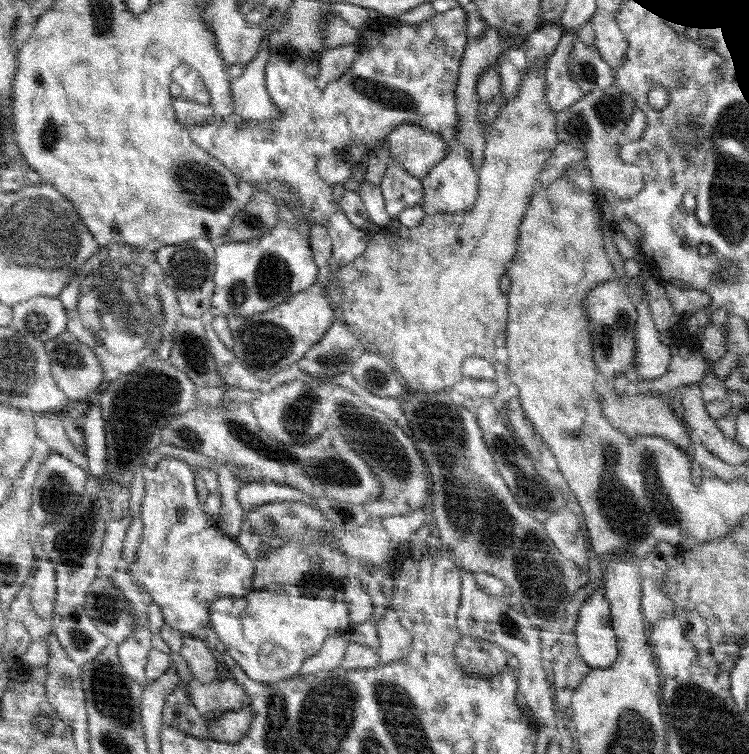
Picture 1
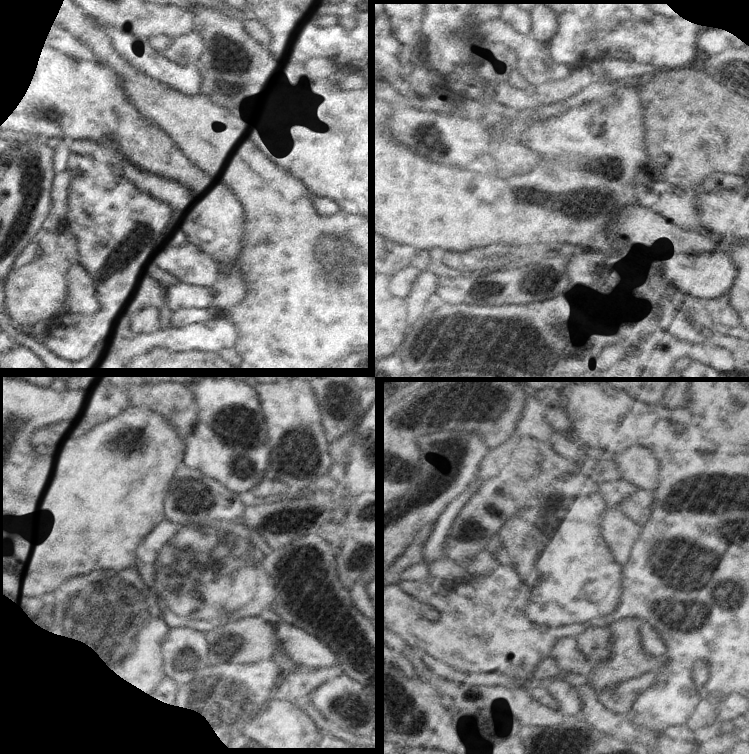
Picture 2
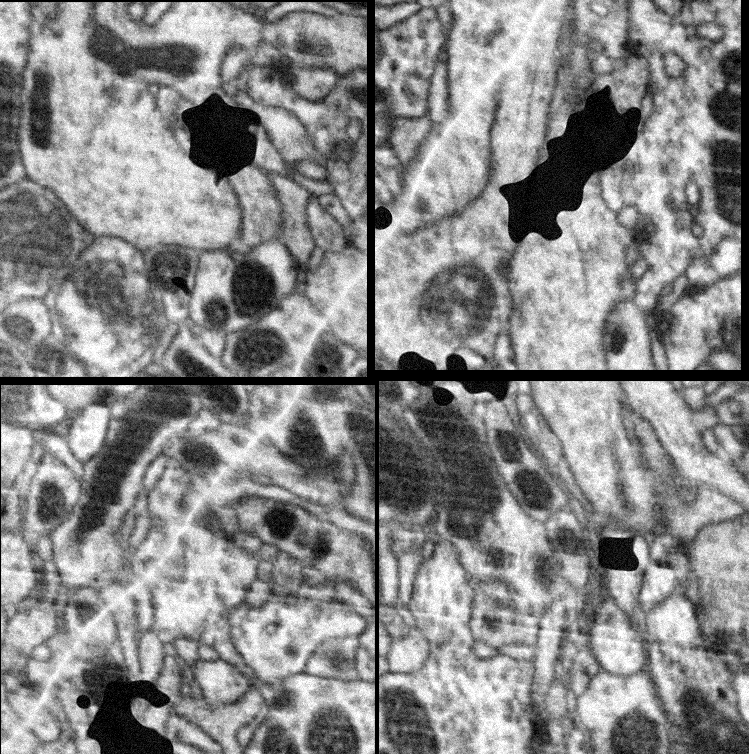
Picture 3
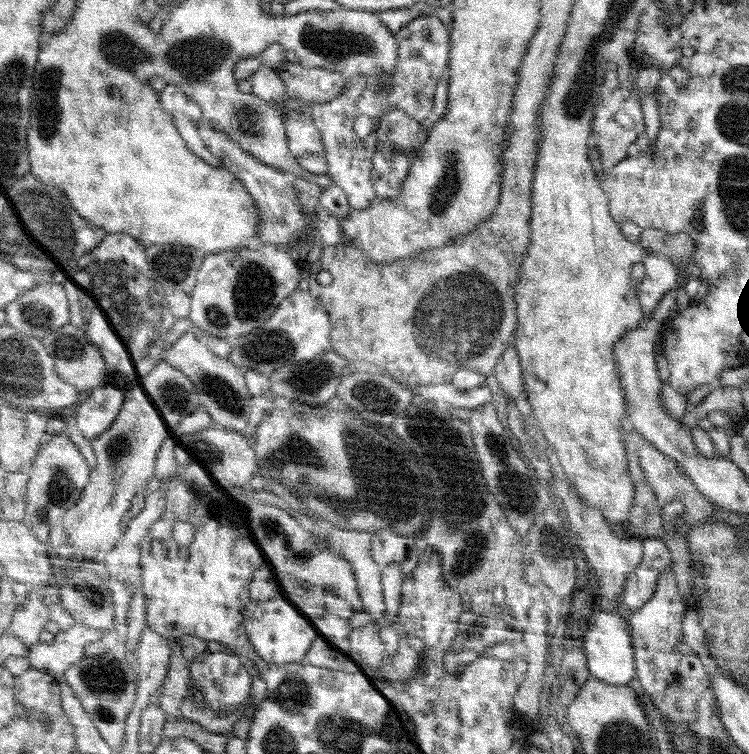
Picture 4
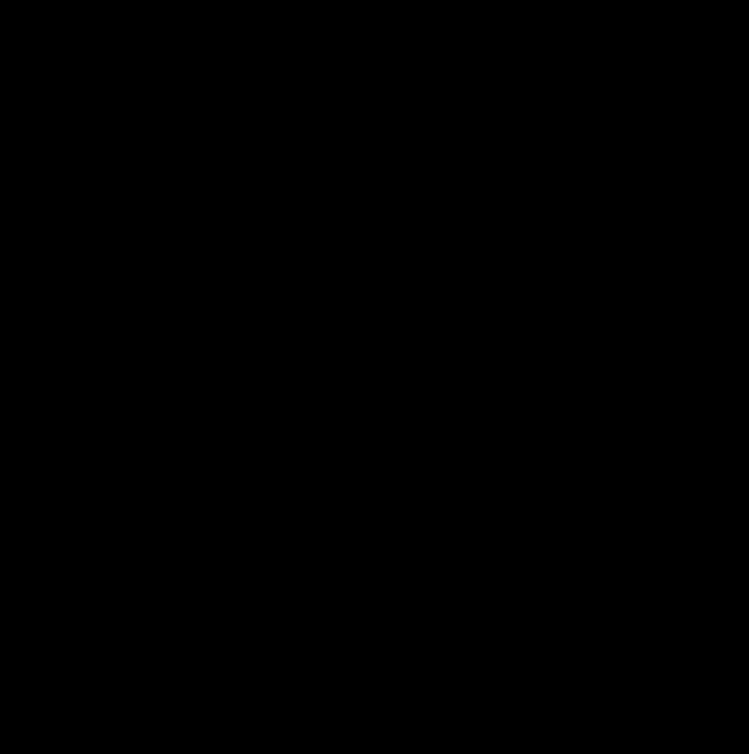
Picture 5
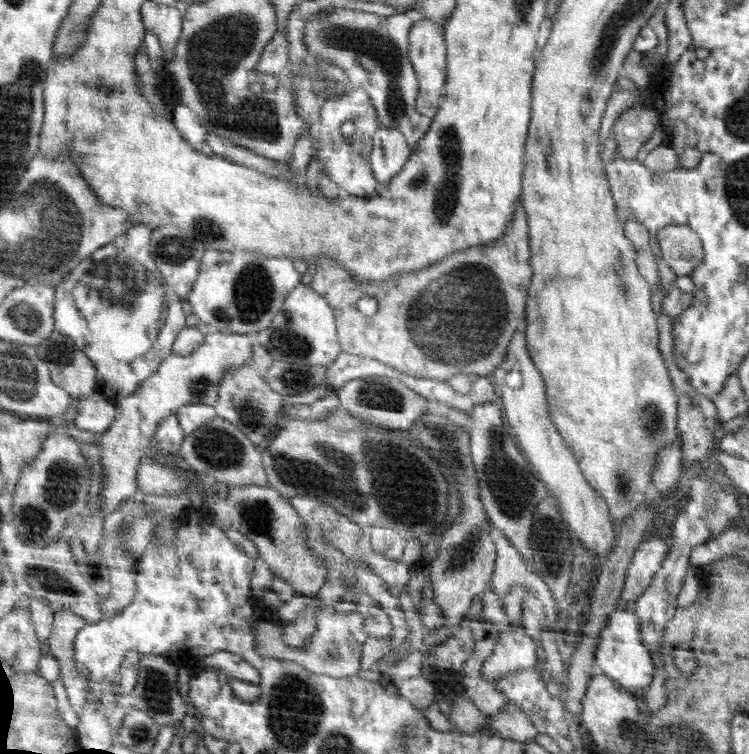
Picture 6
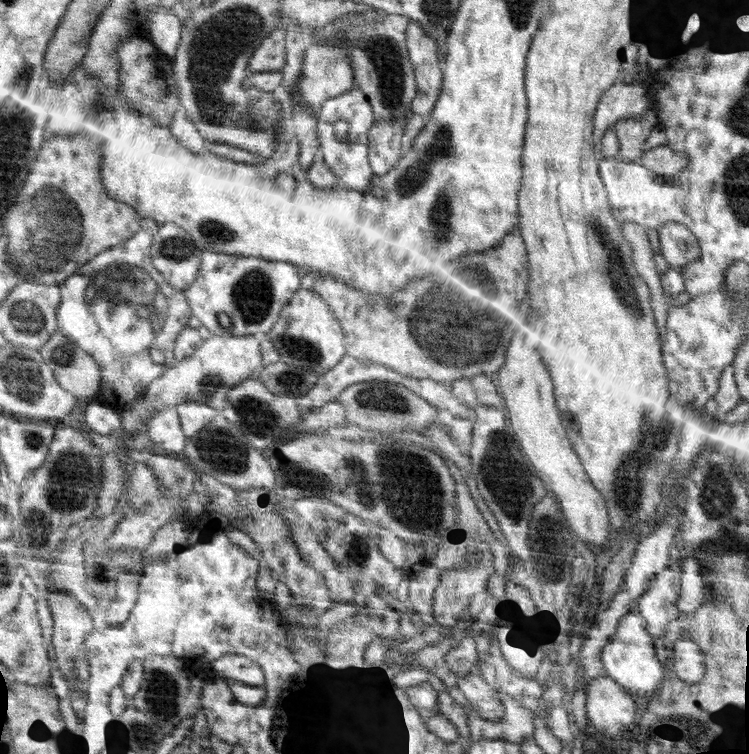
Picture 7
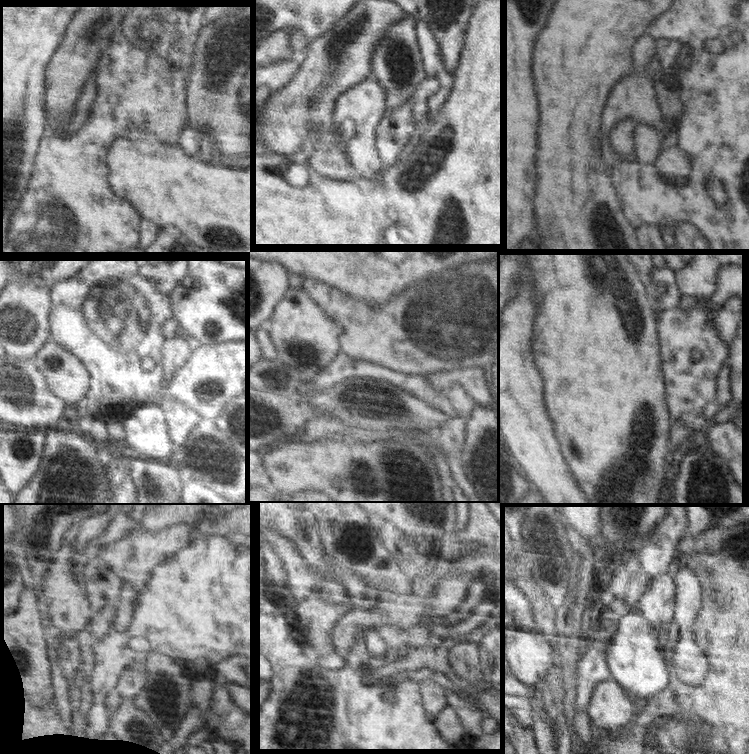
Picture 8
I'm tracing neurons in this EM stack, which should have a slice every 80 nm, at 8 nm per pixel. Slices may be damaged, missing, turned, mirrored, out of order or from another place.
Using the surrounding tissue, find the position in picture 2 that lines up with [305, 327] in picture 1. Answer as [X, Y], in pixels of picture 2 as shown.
[298, 412]

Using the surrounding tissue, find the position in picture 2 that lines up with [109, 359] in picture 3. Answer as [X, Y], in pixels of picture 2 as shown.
[249, 591]

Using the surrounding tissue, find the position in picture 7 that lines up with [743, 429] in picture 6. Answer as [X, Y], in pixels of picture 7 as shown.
[739, 428]

